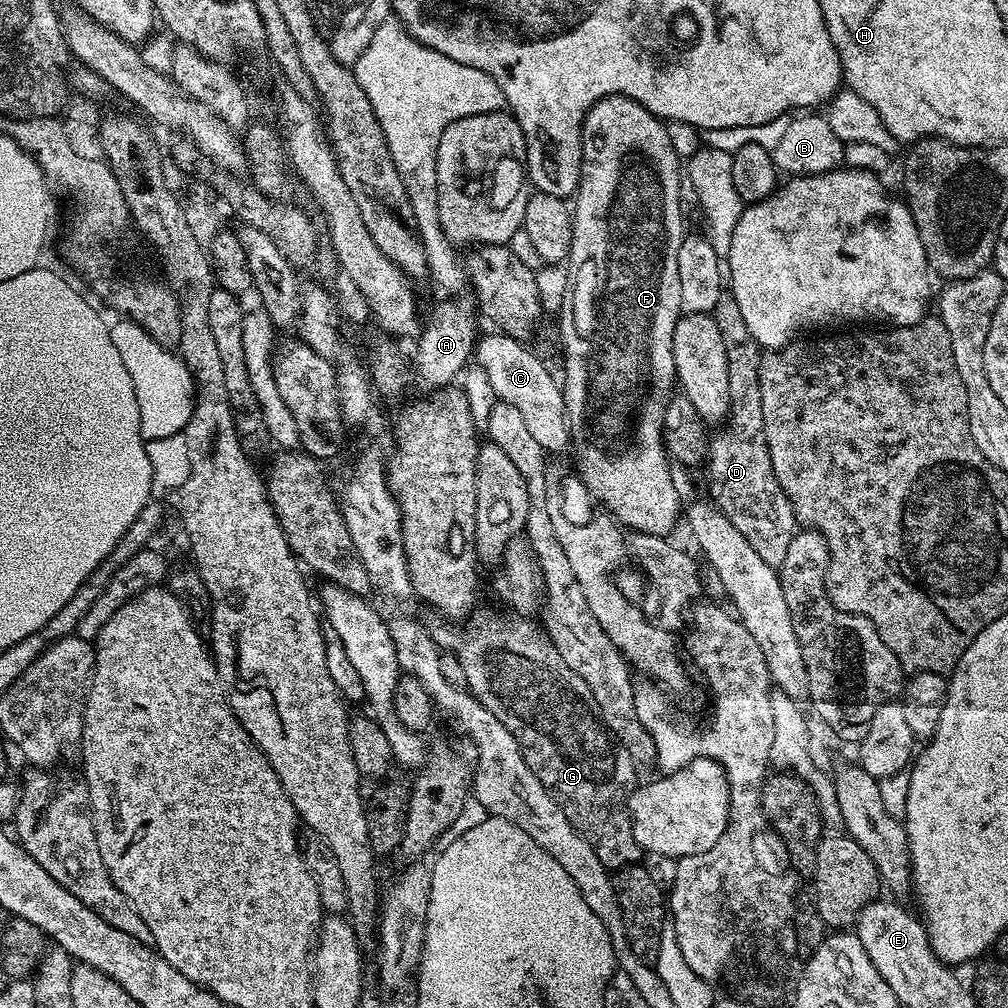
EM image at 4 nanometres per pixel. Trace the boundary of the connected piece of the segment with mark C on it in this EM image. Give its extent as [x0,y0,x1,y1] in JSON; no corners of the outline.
[474,332,571,453]

